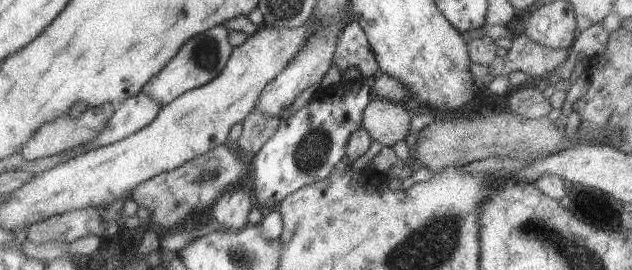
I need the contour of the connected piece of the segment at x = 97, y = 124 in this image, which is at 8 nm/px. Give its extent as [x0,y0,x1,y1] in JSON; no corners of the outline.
[19,103,115,161]

